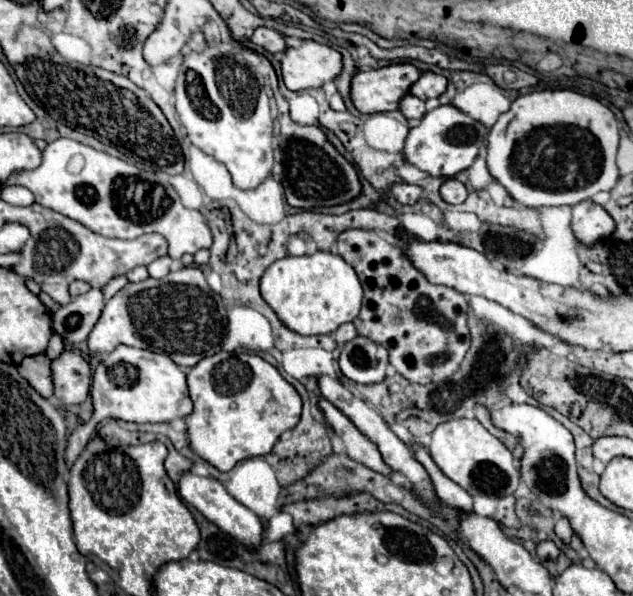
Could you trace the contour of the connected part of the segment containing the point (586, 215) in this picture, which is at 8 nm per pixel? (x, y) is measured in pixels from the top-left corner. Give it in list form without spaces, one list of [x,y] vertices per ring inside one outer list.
[[[584,200],[584,202],[576,204],[572,210],[574,210],[572,230],[580,242],[592,244],[592,242],[612,234],[614,222],[600,204],[596,204],[592,200]]]

